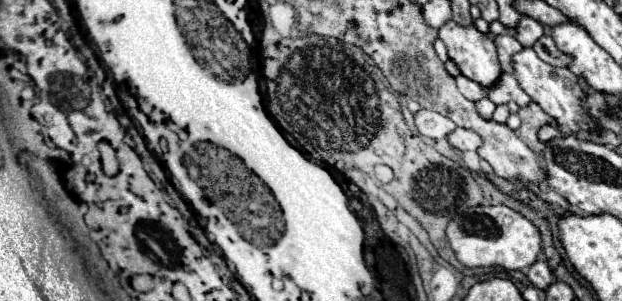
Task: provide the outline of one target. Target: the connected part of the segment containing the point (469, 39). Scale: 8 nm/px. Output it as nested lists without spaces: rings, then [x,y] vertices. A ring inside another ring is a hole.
[[[454,21],[444,23],[438,35],[448,49],[448,57],[458,65],[464,77],[482,87],[494,87],[498,83],[502,67],[492,39],[486,39],[476,27],[462,27]]]

